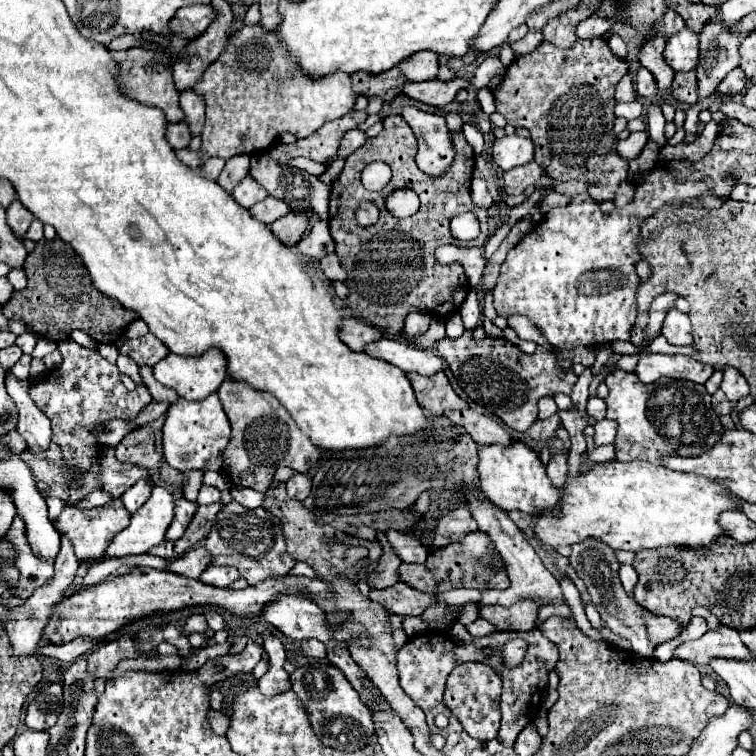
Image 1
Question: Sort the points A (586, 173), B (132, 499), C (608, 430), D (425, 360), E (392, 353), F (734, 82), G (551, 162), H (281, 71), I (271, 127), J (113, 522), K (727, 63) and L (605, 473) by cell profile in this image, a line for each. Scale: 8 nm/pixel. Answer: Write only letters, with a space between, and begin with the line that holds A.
A G
B
C
D E
F
H I
J
K
L

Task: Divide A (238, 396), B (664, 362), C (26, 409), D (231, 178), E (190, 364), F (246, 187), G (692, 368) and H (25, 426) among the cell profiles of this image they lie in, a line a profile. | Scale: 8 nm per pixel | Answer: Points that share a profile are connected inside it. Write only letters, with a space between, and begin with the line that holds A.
A
B G
C H
D
E
F

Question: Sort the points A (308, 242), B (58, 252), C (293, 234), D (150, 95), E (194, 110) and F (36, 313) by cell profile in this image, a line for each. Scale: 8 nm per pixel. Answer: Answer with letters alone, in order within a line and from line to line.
A
B F
C
D
E

